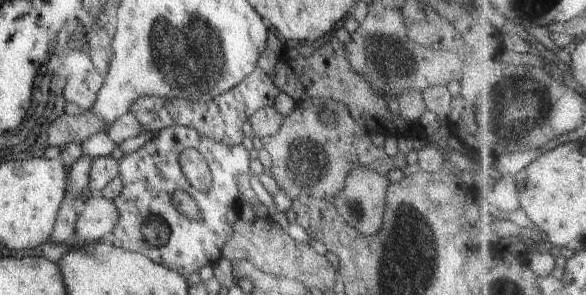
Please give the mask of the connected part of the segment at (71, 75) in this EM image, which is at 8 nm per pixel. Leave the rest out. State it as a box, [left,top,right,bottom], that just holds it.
[60,51,103,110]

